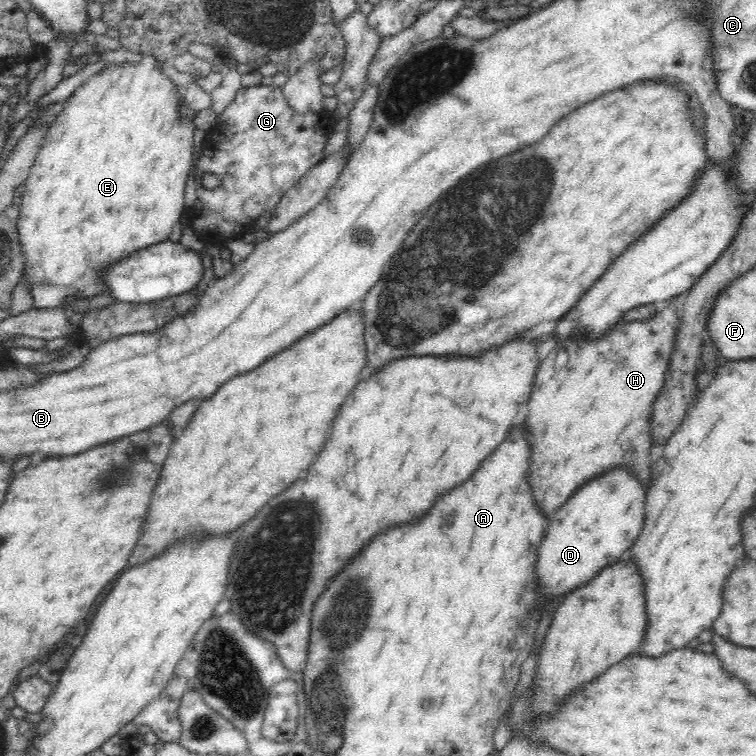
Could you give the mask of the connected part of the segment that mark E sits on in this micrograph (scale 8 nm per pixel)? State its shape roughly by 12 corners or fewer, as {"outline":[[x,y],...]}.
{"outline":[[160,61],[62,105],[18,220],[34,307],[105,293],[186,211]]}

